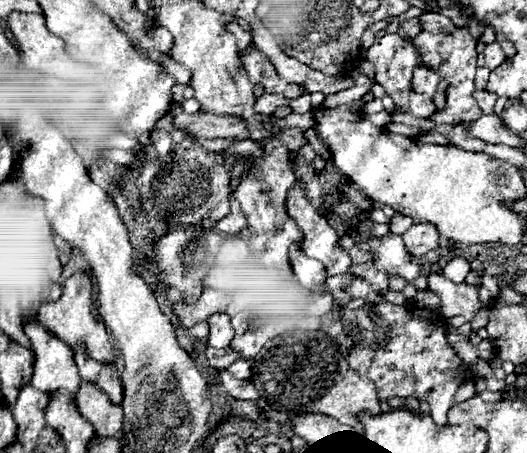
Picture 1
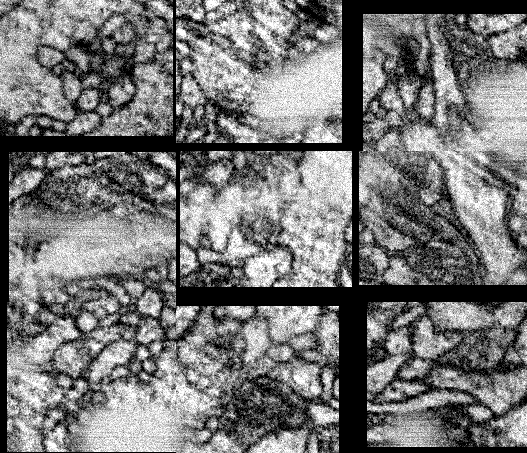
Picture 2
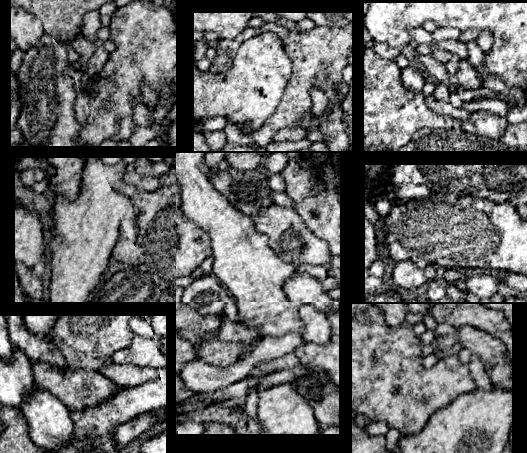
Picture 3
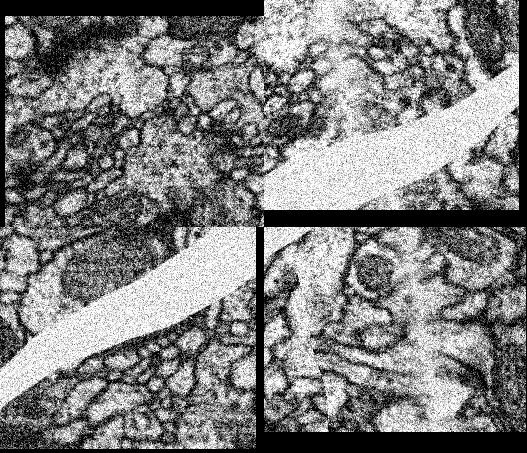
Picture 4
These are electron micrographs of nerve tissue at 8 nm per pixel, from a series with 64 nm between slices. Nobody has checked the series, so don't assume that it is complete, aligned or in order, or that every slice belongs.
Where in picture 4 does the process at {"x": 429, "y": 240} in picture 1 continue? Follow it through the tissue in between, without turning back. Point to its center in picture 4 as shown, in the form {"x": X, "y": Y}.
{"x": 193, "y": 341}

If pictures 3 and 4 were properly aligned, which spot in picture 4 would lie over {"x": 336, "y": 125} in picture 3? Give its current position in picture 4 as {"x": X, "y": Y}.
{"x": 216, "y": 150}

